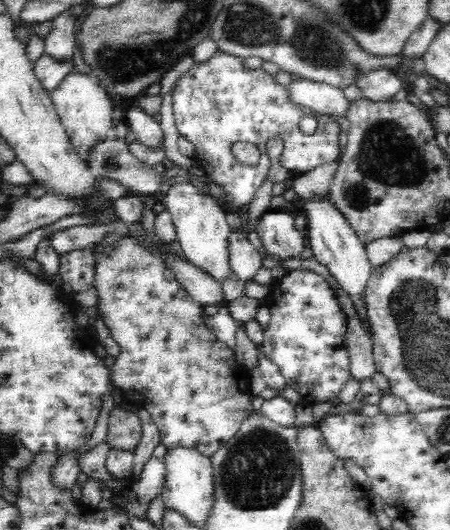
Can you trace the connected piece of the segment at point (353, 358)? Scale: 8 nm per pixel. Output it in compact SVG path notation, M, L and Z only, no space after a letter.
M347 315L347 329L344 331L347 354L349 355L350 373L354 379L362 382L377 371L372 340L364 332L358 317Z

